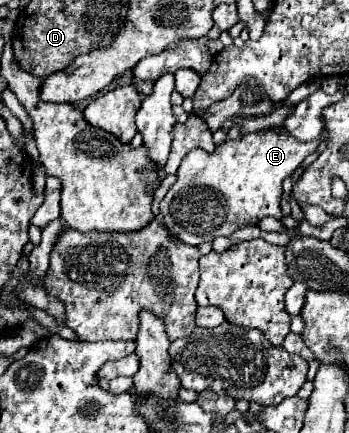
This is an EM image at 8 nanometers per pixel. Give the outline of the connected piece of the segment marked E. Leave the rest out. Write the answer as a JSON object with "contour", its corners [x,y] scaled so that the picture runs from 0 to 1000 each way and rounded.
{"contour":[[[814,293],[751,298],[728,307],[693,307],[682,326],[648,321],[619,335],[613,353],[556,344],[510,386],[510,413],[458,469],[464,520],[510,543],[533,566],[573,566],[619,547],[653,547],[705,515],[734,515],[756,501],[808,506],[802,460],[808,418],[842,400],[842,390],[900,353],[923,316],[900,326],[854,326]]]}

